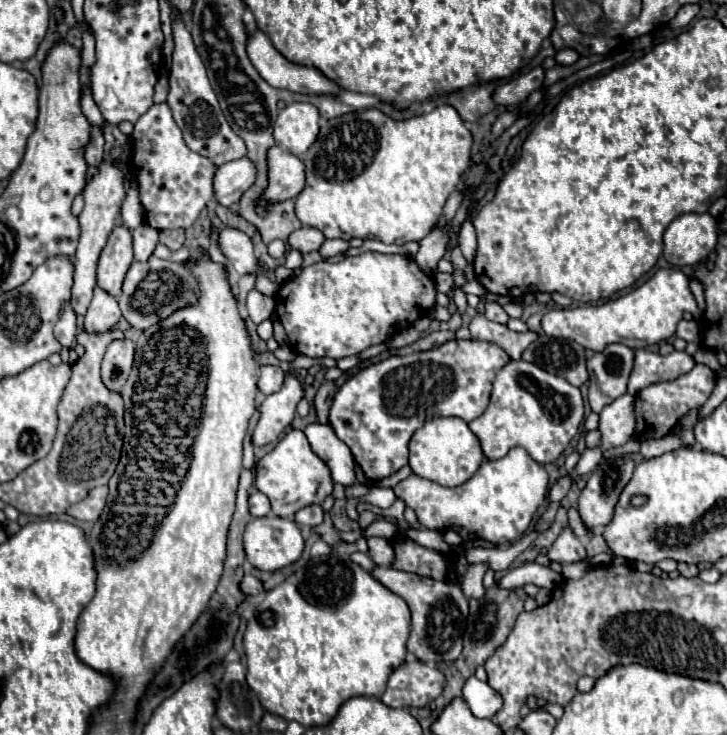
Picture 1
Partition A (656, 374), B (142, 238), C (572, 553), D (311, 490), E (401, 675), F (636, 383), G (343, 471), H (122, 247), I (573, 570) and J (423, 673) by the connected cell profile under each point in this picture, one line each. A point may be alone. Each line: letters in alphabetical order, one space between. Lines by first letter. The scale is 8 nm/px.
A F
B
C
D
E J
G
H
I

